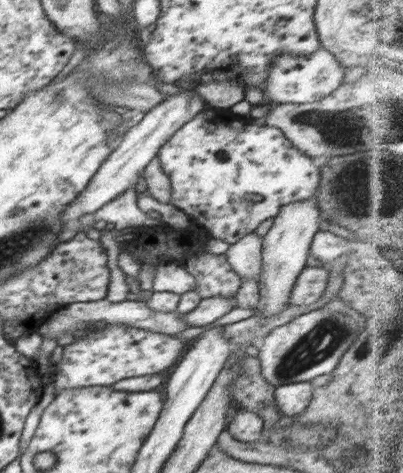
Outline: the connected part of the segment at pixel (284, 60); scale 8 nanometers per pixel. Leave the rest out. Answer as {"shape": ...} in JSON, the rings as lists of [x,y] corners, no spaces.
{"shape":[[[315,49],[312,54],[304,56],[280,53],[267,68],[267,79],[263,84],[264,94],[268,96],[267,102],[279,102],[279,104],[308,104],[322,100],[332,94],[338,86],[352,77],[338,62],[336,56],[330,51]]]}

